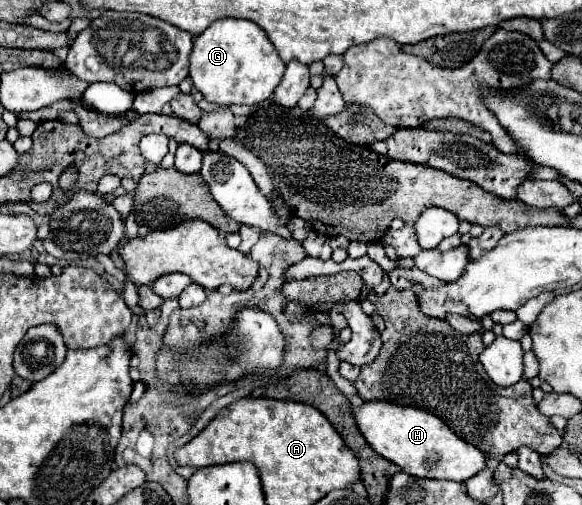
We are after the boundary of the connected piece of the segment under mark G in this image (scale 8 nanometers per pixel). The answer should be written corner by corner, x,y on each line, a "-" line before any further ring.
221,18
215,20
193,42
189,76
195,88
211,104
259,104
271,98
285,74
285,62
279,58
267,34
249,20

